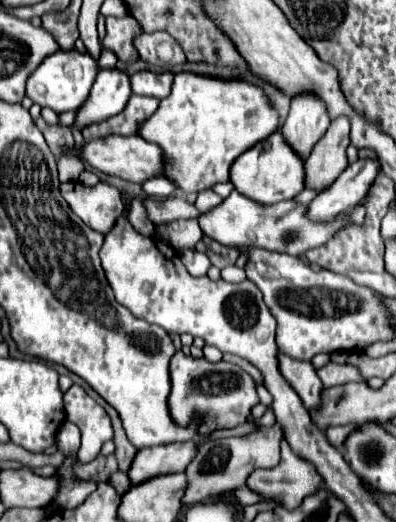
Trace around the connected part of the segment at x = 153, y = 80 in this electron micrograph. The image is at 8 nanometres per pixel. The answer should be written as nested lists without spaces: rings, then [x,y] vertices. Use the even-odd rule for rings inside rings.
[[[142,70],[132,76],[132,90],[140,96],[154,96],[166,98],[172,88],[174,74],[172,72],[150,72]]]

